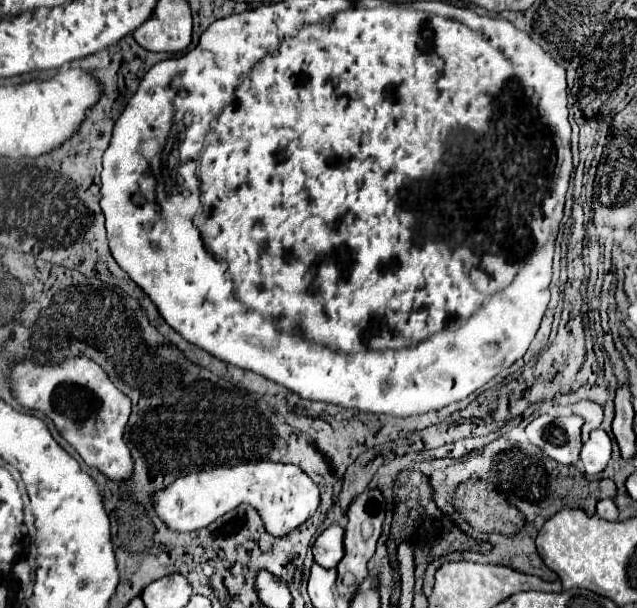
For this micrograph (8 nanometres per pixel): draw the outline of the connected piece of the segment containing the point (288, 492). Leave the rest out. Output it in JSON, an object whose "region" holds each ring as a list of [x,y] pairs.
{"region":[[[247,462],[231,468],[219,466],[215,470],[185,474],[167,488],[151,494],[151,504],[163,524],[175,532],[191,532],[209,526],[221,518],[221,514],[231,512],[237,504],[249,504],[259,510],[269,534],[285,536],[315,514],[319,506],[319,490],[313,480],[295,464]]]}

